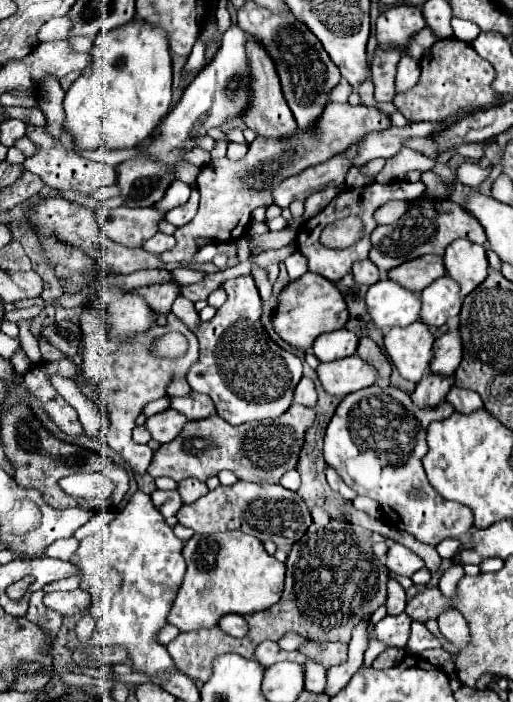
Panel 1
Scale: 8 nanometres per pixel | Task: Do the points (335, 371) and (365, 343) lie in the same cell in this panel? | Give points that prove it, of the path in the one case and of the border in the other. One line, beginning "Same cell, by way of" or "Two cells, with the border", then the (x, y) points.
Two cells, with the border (356, 353), (361, 358), (363, 358), (363, 360), (369, 362), (369, 364), (375, 365), (375, 368), (379, 371), (381, 382)

